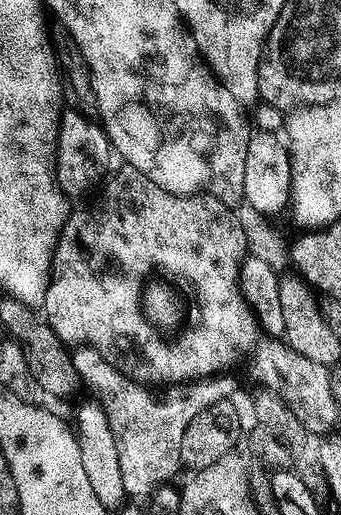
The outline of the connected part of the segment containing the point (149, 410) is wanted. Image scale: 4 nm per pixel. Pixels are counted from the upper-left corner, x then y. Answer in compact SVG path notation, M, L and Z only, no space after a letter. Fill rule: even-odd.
M79 346L71 352L71 361L75 371L79 374L79 379L86 384L92 392L94 399L105 410L105 418L109 418L109 430L113 432L113 442L117 444L117 463L121 466L121 482L124 493L128 497L144 496L150 497L156 488L164 487L175 476L175 471L180 471L179 450L181 448L181 438L185 434L185 429L189 427L189 422L201 414L209 406L221 402L228 395L230 384L223 378L200 378L190 382L184 382L171 387L158 396L158 391L152 390L148 385L138 384L131 380L124 372L117 370L97 350L86 346Z

